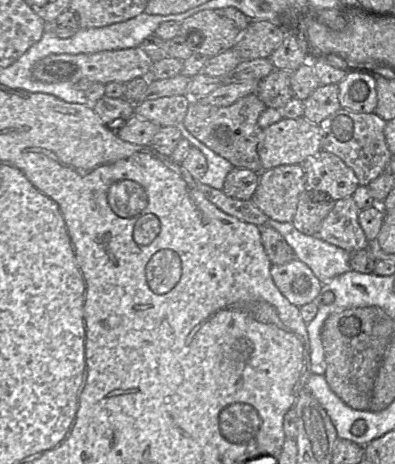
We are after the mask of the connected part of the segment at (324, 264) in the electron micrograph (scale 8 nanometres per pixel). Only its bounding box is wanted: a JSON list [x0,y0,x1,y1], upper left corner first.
[267,218,351,284]

